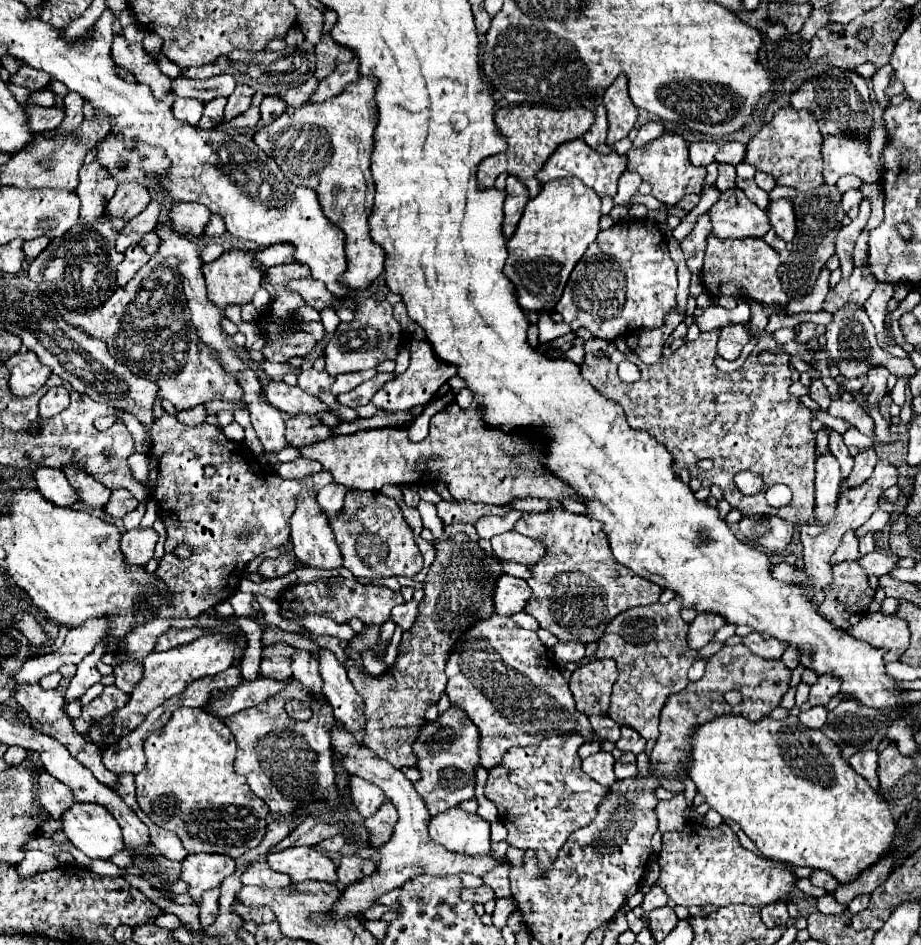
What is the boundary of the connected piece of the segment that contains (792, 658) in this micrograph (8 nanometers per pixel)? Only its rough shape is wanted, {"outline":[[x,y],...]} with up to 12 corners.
{"outline":[[795,646],[783,652],[783,662],[793,670],[799,666],[801,652]]}

